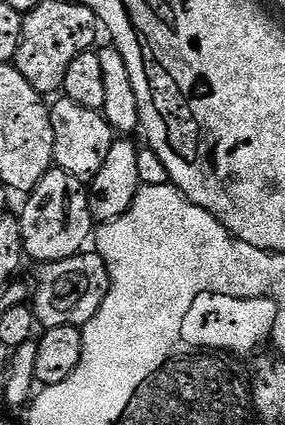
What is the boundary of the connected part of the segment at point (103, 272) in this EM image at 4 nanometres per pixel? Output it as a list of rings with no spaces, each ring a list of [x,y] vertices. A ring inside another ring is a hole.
[[[86,251],[76,257],[48,261],[37,266],[38,282],[32,285],[34,317],[43,330],[52,327],[87,325],[104,303],[110,290],[110,276],[104,259],[96,251]]]

